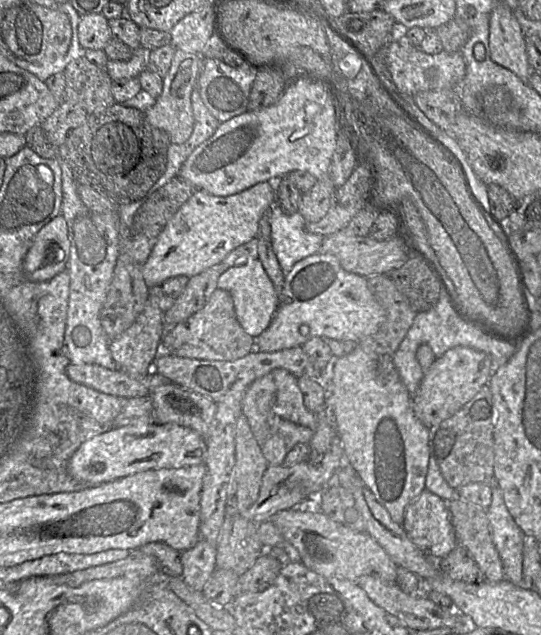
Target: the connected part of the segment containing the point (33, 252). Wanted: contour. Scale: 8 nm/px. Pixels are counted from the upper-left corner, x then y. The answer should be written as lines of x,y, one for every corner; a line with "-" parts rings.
60,214
36,234
24,260
25,276
33,282
44,282
66,270
70,241
65,218

